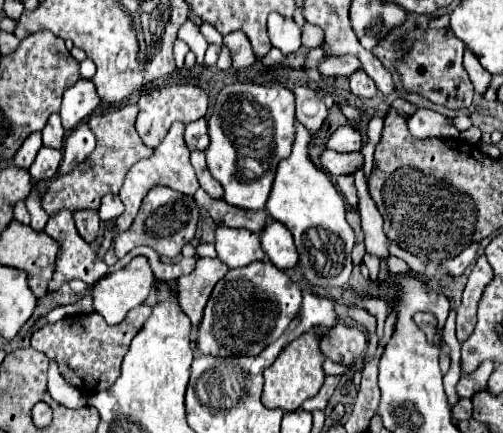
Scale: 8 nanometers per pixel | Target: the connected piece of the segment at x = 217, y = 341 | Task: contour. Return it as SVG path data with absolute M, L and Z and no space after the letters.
M254 261L252 265L230 269L212 291L206 303L202 323L198 327L196 353L212 357L258 355L270 343L280 339L288 323L302 305L300 287L270 261Z

